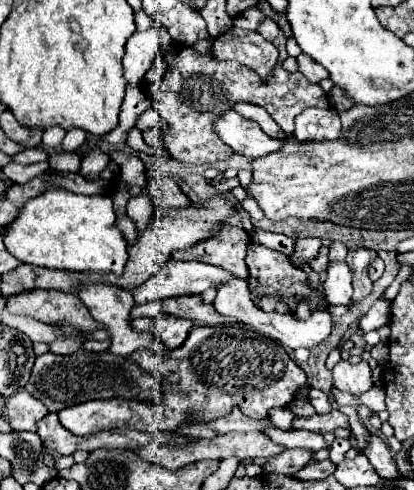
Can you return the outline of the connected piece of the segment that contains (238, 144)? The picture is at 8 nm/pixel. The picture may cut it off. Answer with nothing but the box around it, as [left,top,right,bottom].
[215,111,281,159]

